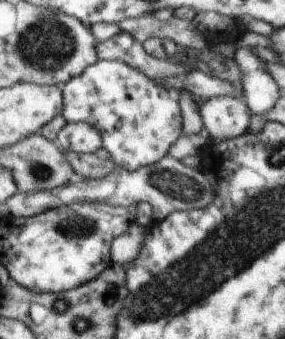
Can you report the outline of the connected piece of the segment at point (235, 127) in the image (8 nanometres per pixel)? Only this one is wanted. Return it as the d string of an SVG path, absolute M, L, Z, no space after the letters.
M230 96L201 101L199 112L204 133L213 141L228 141L244 135L253 115L242 99Z

